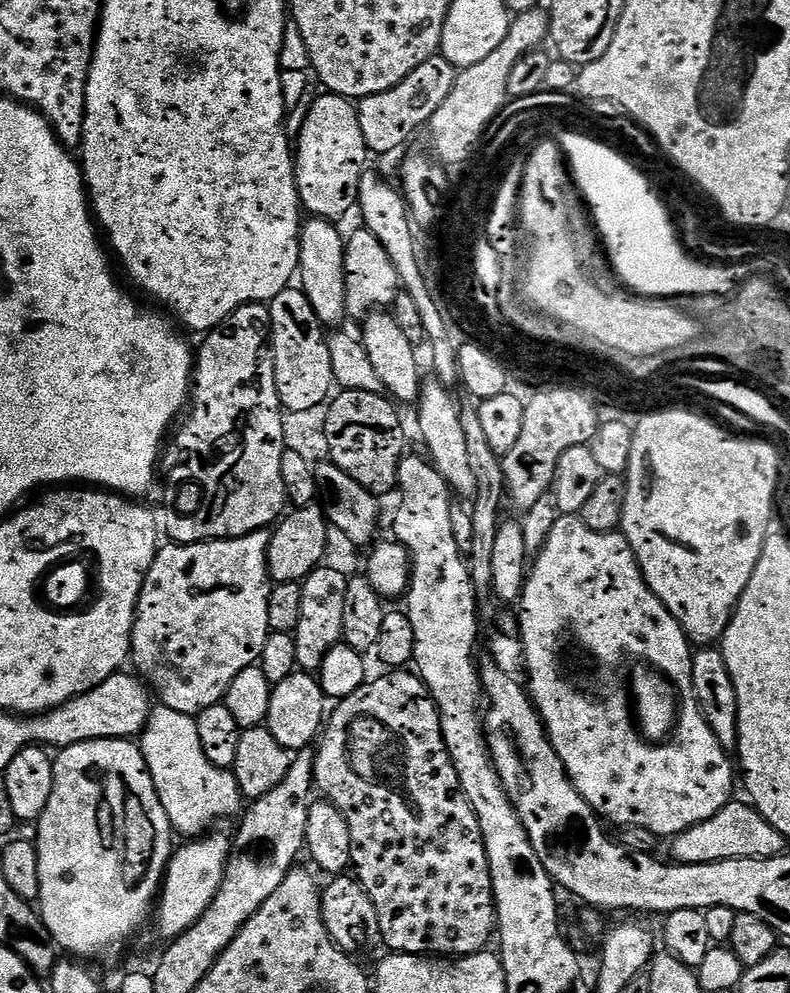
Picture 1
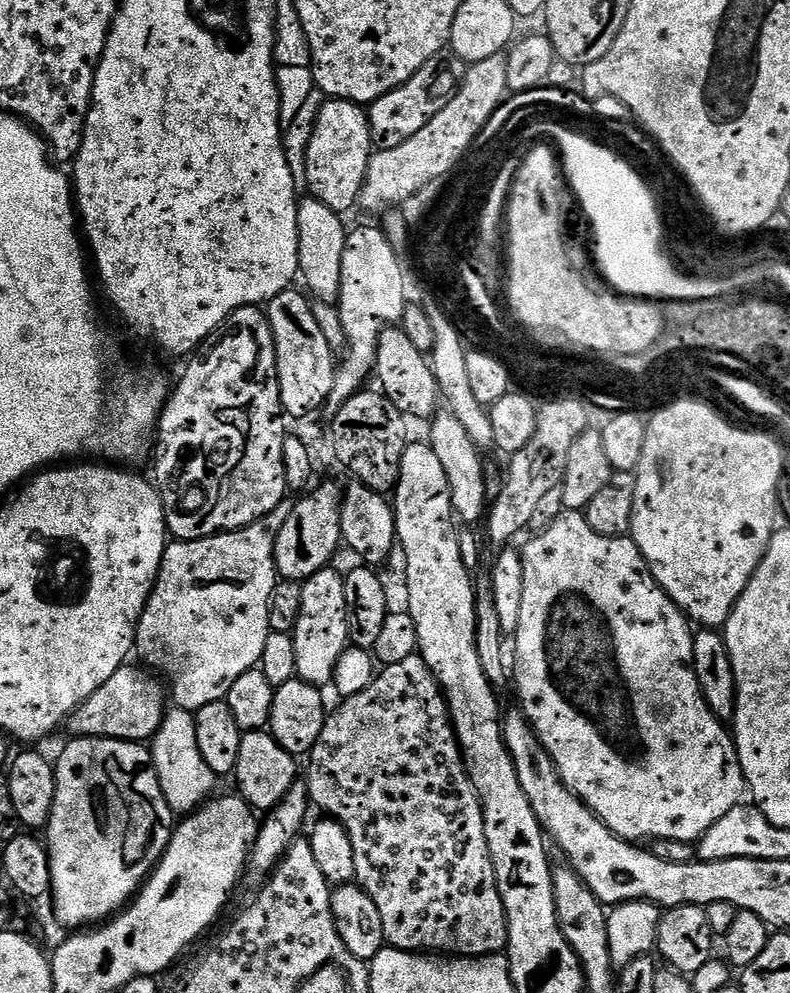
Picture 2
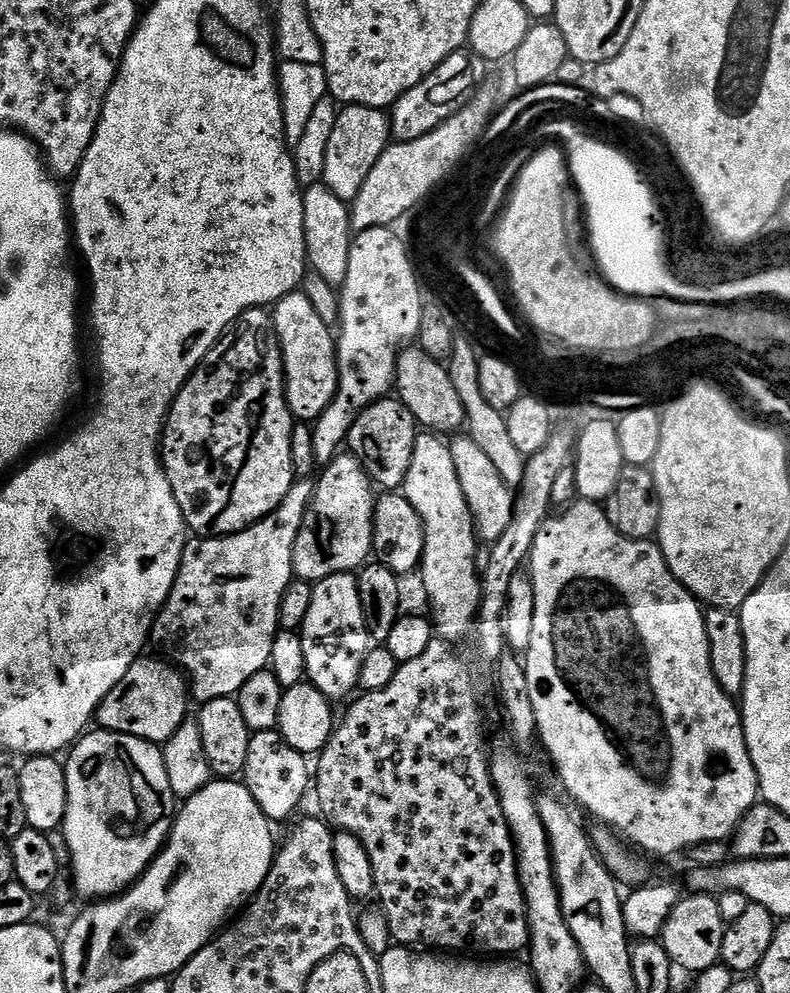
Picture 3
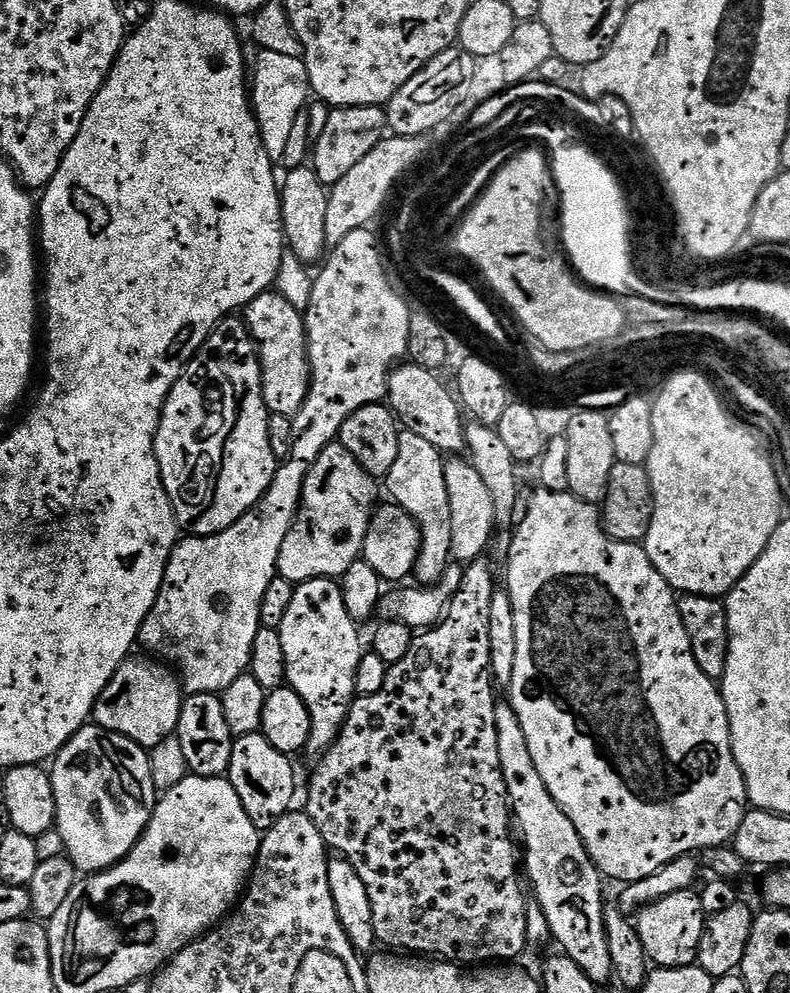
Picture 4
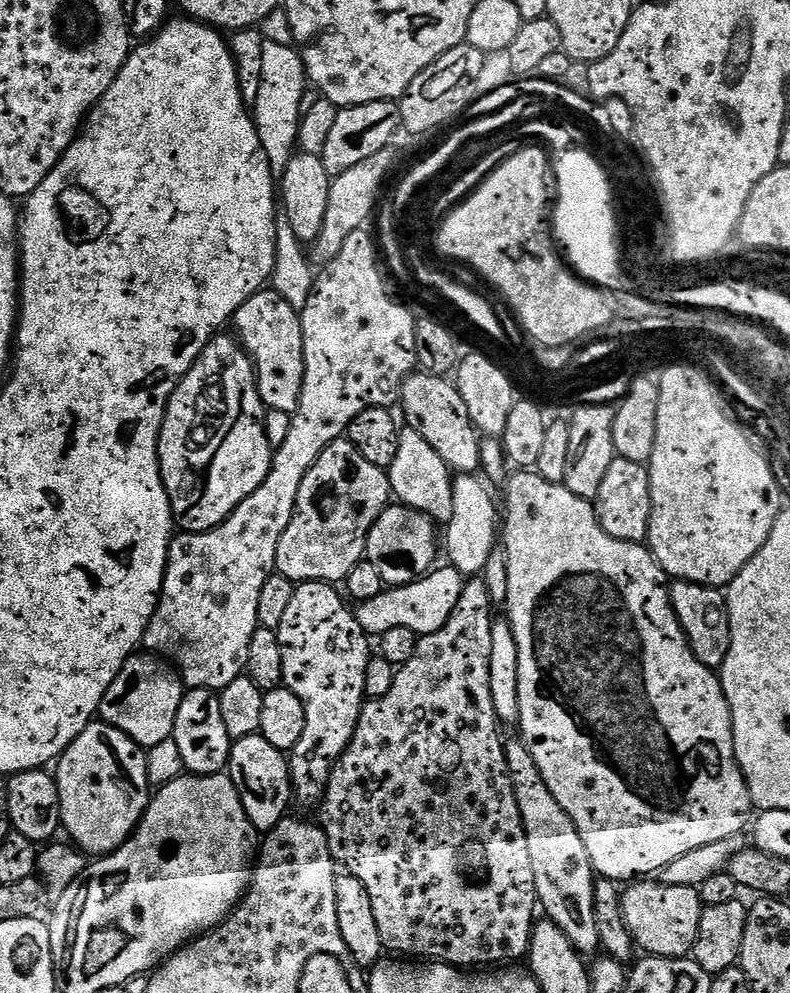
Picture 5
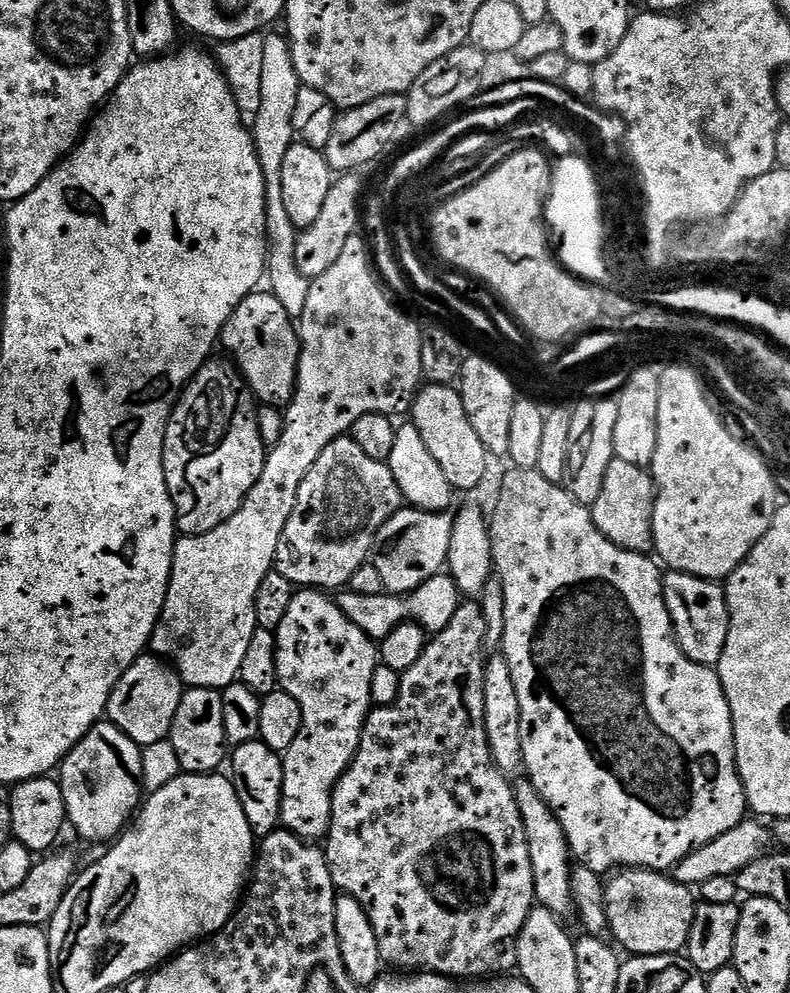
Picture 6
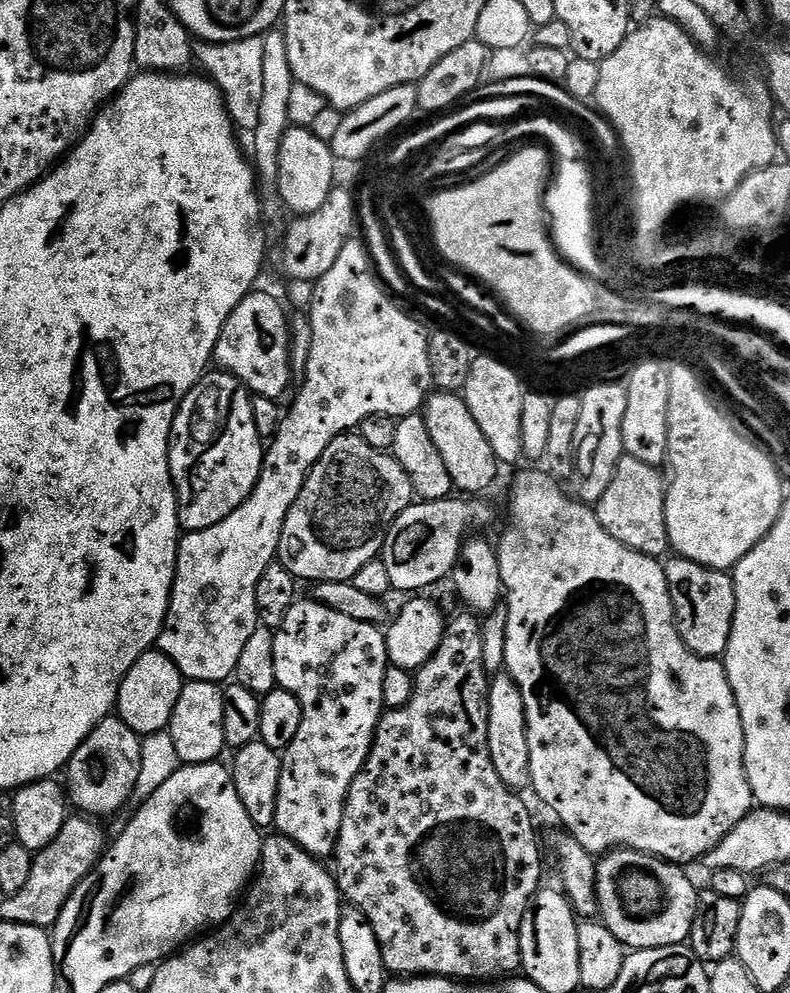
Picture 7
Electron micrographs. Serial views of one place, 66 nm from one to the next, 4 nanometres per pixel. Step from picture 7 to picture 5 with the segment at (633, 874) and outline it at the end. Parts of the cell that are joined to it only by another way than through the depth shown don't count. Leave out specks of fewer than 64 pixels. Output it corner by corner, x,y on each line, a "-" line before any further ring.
642,880
623,891
621,903
625,922
635,943
641,949
644,947
645,953
656,954
667,950
673,957
683,957
691,953
694,933
700,921
700,912
692,905
697,893
688,887
654,881

